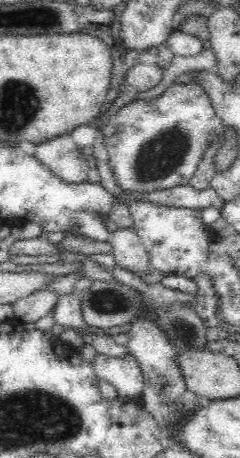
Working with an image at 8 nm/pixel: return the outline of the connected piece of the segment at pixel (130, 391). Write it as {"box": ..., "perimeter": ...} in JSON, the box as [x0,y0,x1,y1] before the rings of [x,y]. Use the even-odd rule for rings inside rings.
{"box":[91,353,143,399],"perimeter":[[[97,353],[91,365],[99,381],[106,381],[117,391],[117,397],[137,399],[142,394],[143,376],[135,358],[127,353],[125,358],[113,358]]]}

